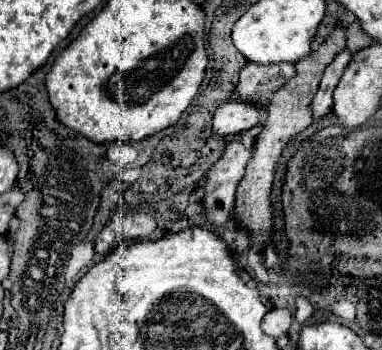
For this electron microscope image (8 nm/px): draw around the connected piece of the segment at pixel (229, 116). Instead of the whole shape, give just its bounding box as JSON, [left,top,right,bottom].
[213,99,263,137]

